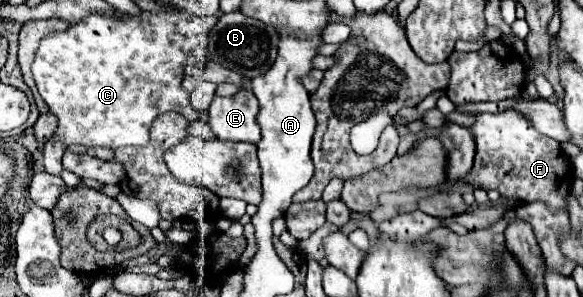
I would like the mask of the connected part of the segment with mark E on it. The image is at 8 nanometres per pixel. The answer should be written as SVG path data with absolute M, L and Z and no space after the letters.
M240 88L234 96L214 96L208 110L208 124L220 140L258 144L260 128L256 124L256 114L256 96L252 90Z

